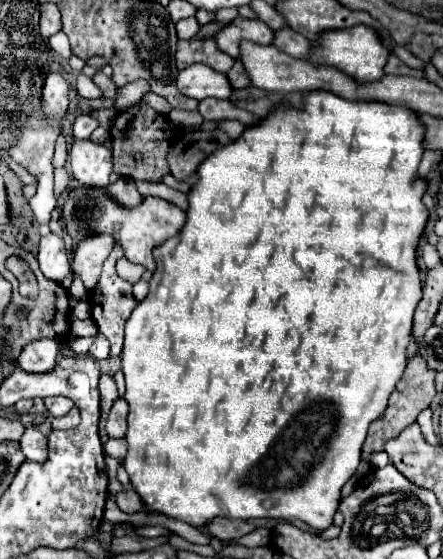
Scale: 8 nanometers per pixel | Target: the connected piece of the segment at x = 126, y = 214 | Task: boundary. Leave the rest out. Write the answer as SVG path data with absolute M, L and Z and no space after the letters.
M78 187L66 197L62 205L62 219L72 239L82 241L92 233L108 233L124 247L126 259L130 259L132 263L144 265L148 271L154 271L156 261L154 261L152 249L160 247L166 239L182 231L186 223L186 213L180 211L180 207L160 197L144 197L144 201L138 207L126 209L126 207L116 205L112 199L108 199L100 189Z

